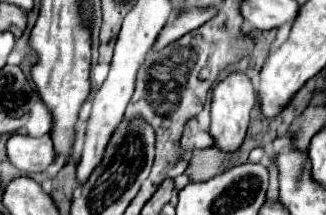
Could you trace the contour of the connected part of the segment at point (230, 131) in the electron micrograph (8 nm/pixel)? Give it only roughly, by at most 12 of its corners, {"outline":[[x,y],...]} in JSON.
{"outline":[[230,73],[212,89],[210,133],[224,151],[242,145],[256,91]]}

